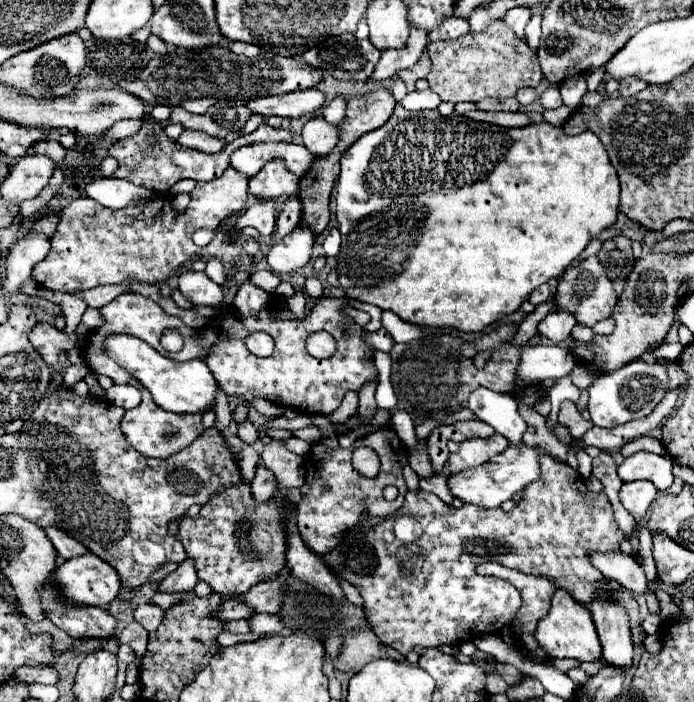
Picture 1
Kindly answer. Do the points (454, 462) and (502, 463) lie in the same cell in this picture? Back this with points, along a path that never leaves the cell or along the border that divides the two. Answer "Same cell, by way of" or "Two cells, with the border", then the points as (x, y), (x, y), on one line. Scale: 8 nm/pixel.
Two cells, with the border (452, 474), (485, 464), (493, 456), (503, 452), (510, 444)

